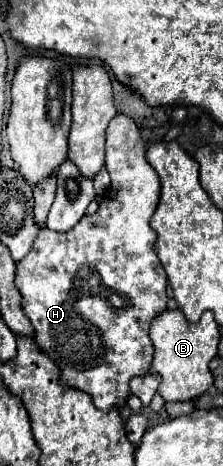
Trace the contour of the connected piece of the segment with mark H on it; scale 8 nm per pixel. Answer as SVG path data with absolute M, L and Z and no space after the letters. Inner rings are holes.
M124 114L114 116L112 122L110 122L110 126L108 126L108 130L106 130L106 168L110 172L112 184L110 184L110 192L102 200L98 212L94 216L84 216L70 232L54 232L50 228L42 228L38 232L38 238L34 240L30 252L22 258L22 262L18 264L18 270L16 270L16 288L22 294L22 310L24 310L24 314L28 316L28 320L32 322L32 326L36 330L34 340L36 340L38 348L58 366L58 370L60 370L60 376L58 376L60 384L64 384L68 388L76 388L76 390L88 392L92 396L96 408L98 410L104 410L104 412L108 412L112 408L126 406L126 400L132 396L132 392L130 392L130 380L134 376L146 376L148 374L150 364L152 364L152 358L154 358L154 346L152 346L152 340L148 336L150 324L152 324L152 320L158 314L162 314L166 310L166 302L168 302L168 296L166 296L166 282L168 280L166 280L164 268L162 268L162 264L160 264L160 260L158 260L158 256L154 252L156 232L150 228L150 218L152 218L152 214L156 210L156 204L158 204L158 198L160 198L160 178L158 178L156 170L146 160L146 140L142 138L136 122L132 118L128 118L128 116L124 116ZM92 278L98 278L98 286L102 288L100 294L94 292L92 282L90 282ZM108 292L116 294L118 300L112 300L110 296L106 296Z

